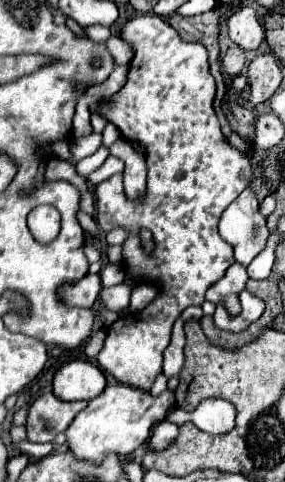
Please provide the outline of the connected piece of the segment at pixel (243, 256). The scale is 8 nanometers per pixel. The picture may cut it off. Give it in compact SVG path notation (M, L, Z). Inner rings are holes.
M246 188L222 214L220 220L220 236L232 244L236 262L248 266L266 246L268 228L266 218L258 214L259 202L252 192Z

